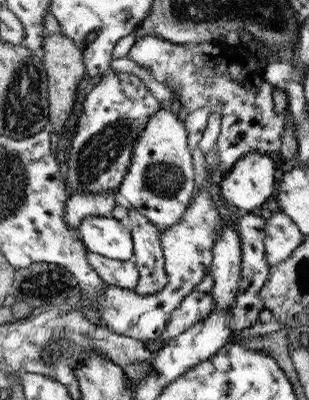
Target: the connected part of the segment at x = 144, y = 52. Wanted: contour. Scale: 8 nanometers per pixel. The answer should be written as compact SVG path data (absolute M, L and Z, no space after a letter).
M145 36L136 40L135 45L127 56L140 65L151 68L151 72L158 82L166 87L169 83L181 90L180 98L177 98L188 110L188 114L194 110L209 107L210 114L219 106L222 106L221 128L216 145L218 146L218 159L220 163L214 168L217 176L228 172L232 166L248 152L256 150L261 154L277 152L281 148L281 138L285 132L285 112L277 113L273 107L273 85L264 77L265 66L261 66L256 53L247 50L243 44L230 46L223 41L211 43L173 44L167 40L161 40L157 36Z

